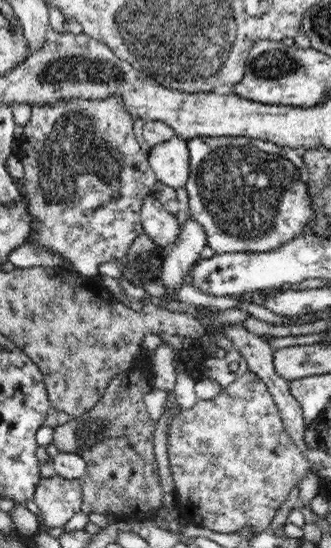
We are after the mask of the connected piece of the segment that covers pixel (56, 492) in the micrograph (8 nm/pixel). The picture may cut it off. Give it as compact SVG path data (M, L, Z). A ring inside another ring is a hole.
M56 475L49 478L41 477L36 489L34 489L33 501L40 509L41 517L46 526L63 527L71 517L81 512L83 495L80 482L77 479L66 479Z

